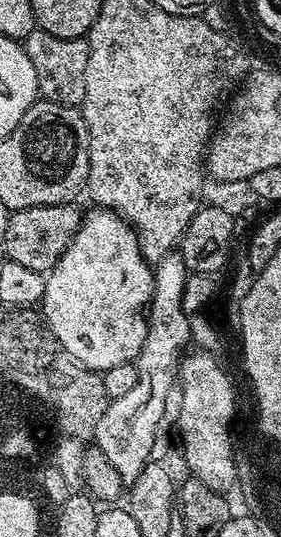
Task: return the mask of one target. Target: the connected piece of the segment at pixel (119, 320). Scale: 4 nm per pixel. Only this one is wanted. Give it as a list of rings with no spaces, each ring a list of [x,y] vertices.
[[[94,207],[91,208],[91,210],[91,213],[87,212],[85,216],[83,216],[81,227],[76,231],[72,243],[68,243],[68,251],[64,251],[64,255],[60,255],[56,267],[45,274],[46,286],[44,287],[44,295],[40,302],[40,312],[46,325],[52,331],[52,335],[56,335],[56,339],[62,344],[64,351],[68,351],[68,355],[75,357],[76,360],[86,366],[87,369],[105,371],[112,367],[120,367],[120,363],[134,361],[139,351],[144,347],[150,296],[154,290],[154,271],[151,262],[146,261],[140,251],[140,242],[138,241],[138,236],[134,234],[133,225],[130,225],[124,220],[121,213],[113,213],[112,210],[105,207]]]

